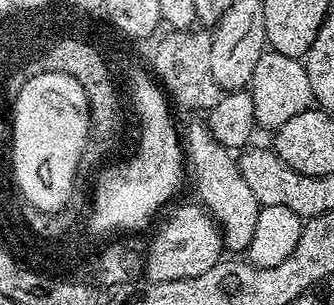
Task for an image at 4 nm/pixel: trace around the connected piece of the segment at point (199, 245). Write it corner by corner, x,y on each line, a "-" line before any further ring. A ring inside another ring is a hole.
200,204
181,205
161,226
144,254
144,276
150,282
178,281
191,279
195,275
203,275
203,271
211,271
223,257
223,242
217,222
209,216

